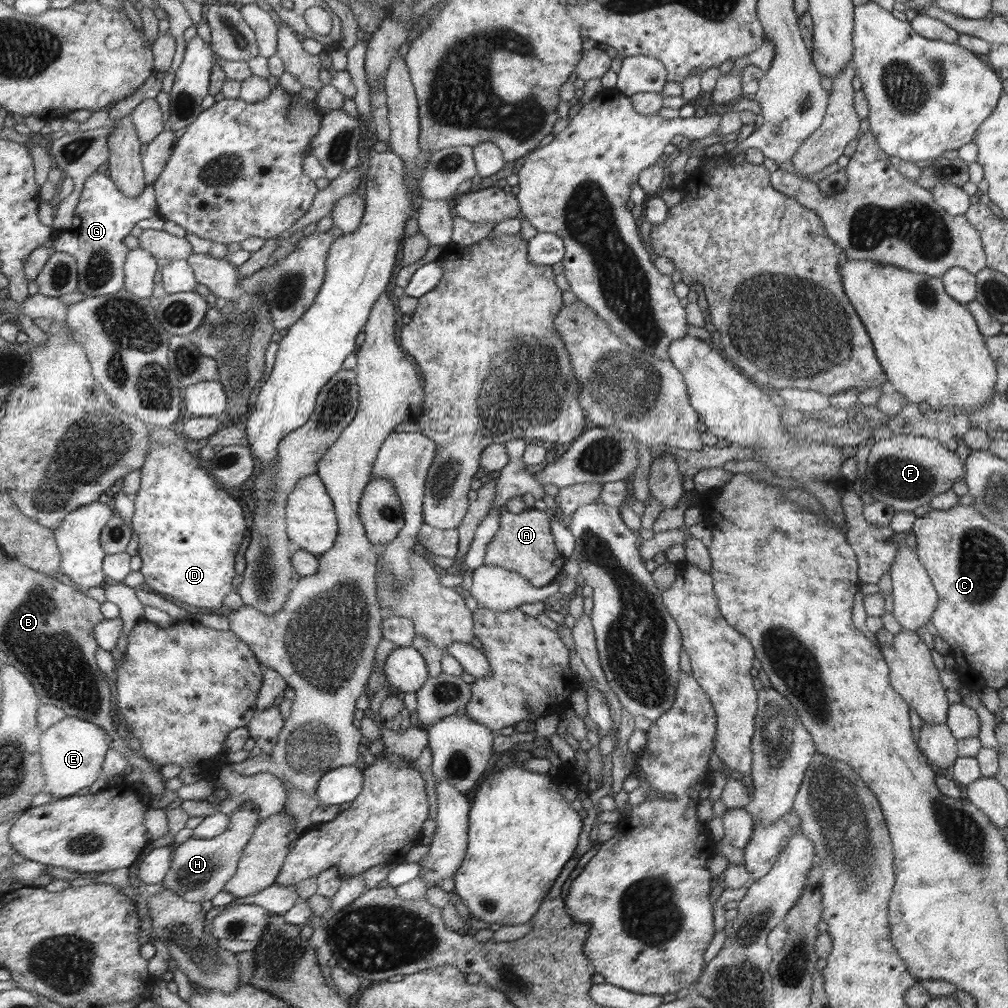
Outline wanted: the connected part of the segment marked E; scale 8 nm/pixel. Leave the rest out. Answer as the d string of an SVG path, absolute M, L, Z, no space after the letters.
M66 716L59 724L44 731L41 737L42 765L45 776L49 776L49 786L45 792L59 799L73 796L79 790L89 787L90 790L103 777L102 766L108 750L112 748L107 740L107 733L97 723L72 716Z

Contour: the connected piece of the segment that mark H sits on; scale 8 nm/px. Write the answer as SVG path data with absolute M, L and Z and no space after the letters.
M246 802L234 810L230 817L228 831L218 837L208 839L192 836L175 847L174 861L171 870L164 878L163 886L175 891L175 894L182 899L196 903L204 900L212 901L217 894L224 891L225 885L232 880L240 868L242 850L256 830L259 814L253 804Z

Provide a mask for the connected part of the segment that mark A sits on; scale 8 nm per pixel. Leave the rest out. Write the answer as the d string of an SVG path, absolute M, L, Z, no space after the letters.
M505 506L498 510L498 530L487 543L483 556L483 565L497 566L517 572L531 586L541 587L554 581L563 568L563 558L555 550L553 538L549 534L549 516L547 512L531 509L521 514L507 512Z

